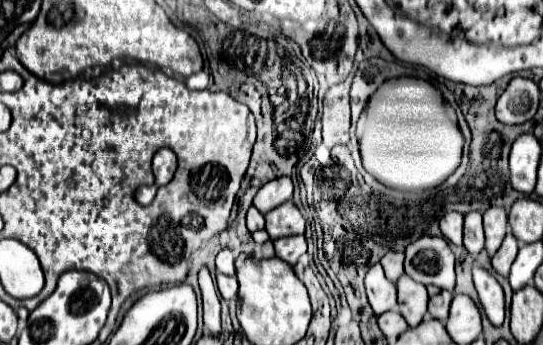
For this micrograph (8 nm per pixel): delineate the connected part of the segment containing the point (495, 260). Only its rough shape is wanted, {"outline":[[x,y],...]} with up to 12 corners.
{"outline":[[507,232],[501,248],[491,258],[497,274],[509,276],[517,240]]}

